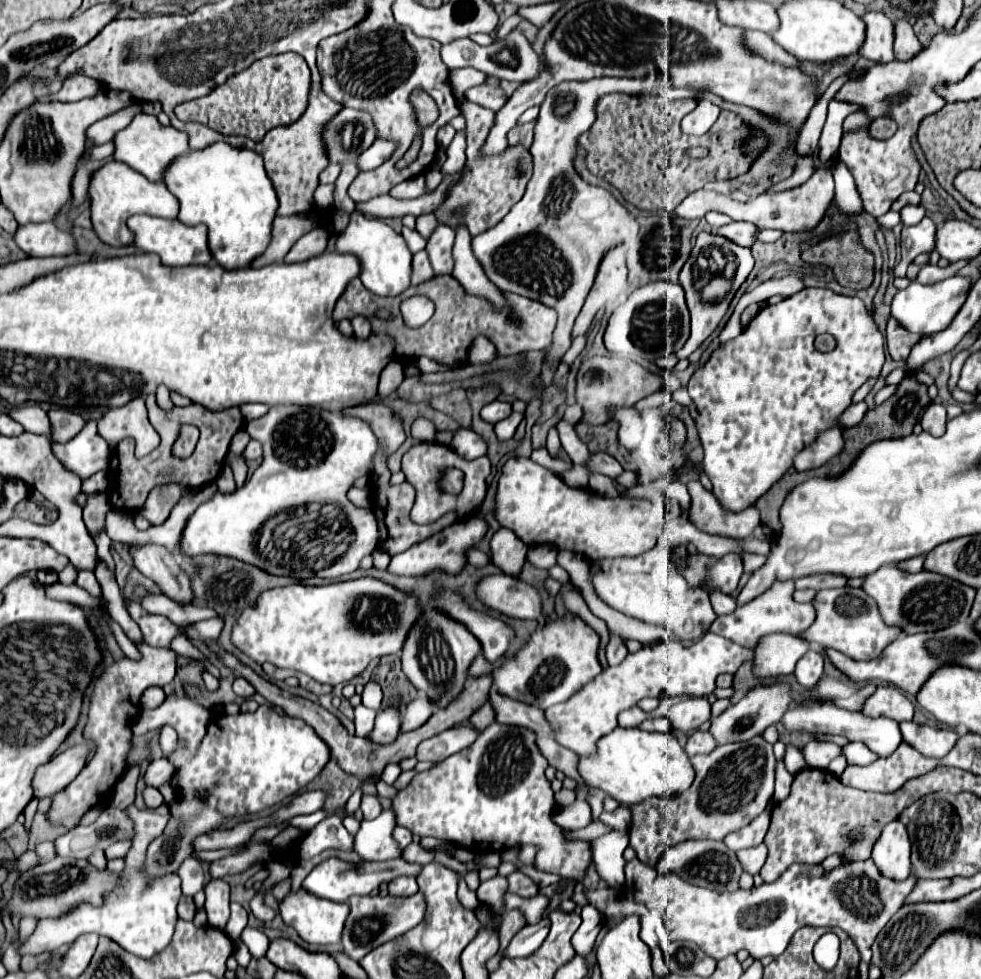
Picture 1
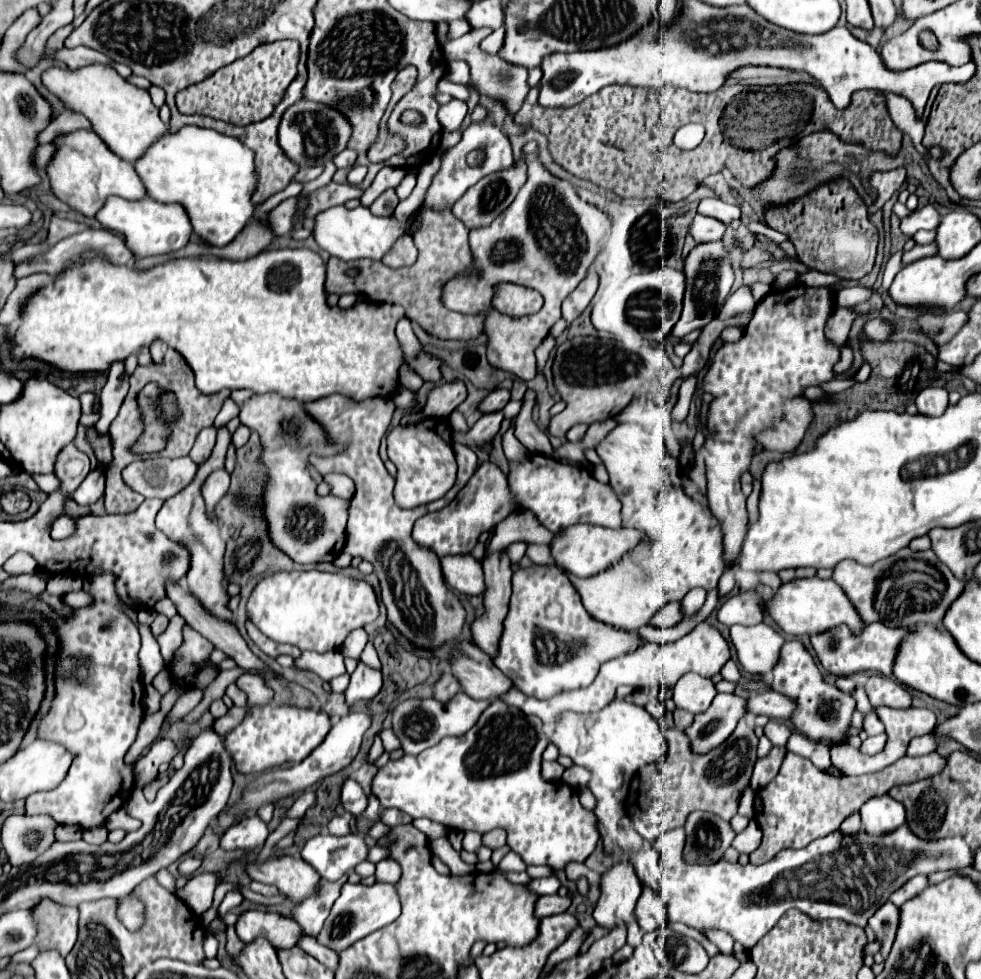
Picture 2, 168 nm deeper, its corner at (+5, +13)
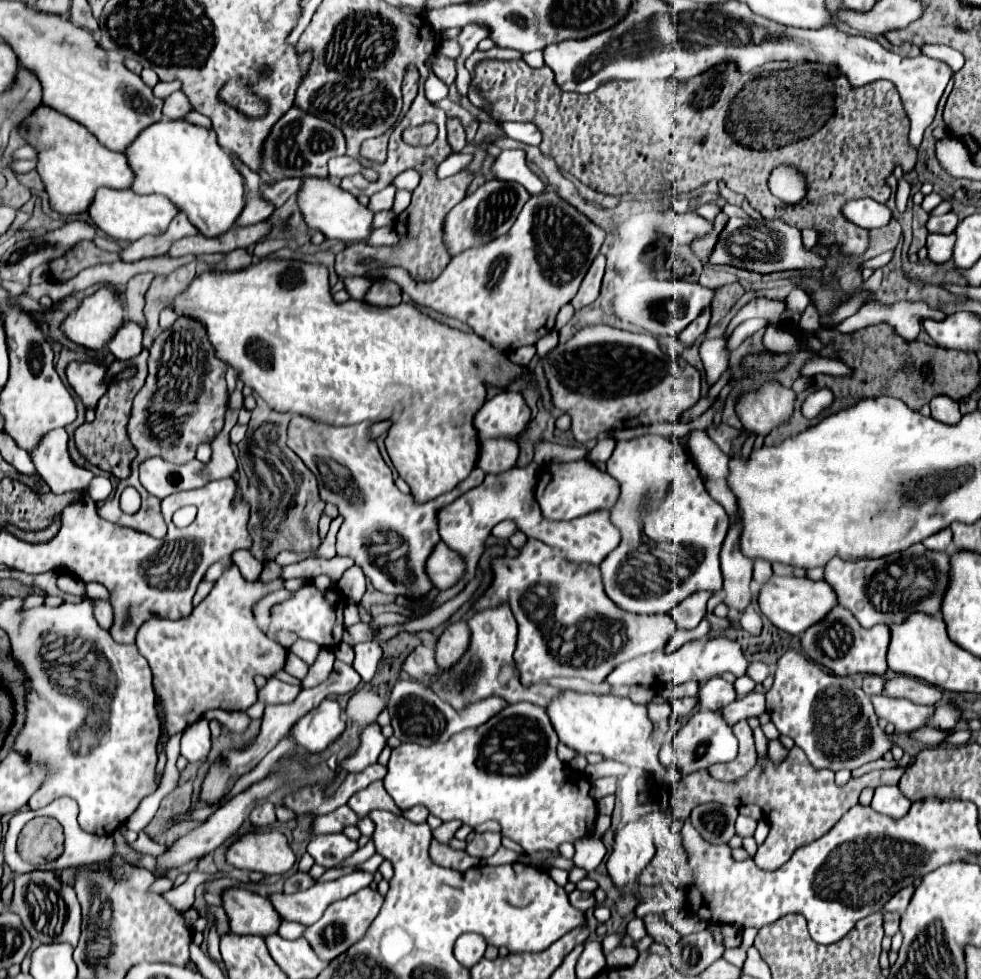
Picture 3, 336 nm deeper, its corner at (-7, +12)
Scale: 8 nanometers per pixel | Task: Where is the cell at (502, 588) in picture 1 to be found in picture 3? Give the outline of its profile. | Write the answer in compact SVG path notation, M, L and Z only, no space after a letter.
M440 541L436 549L432 549L432 555L428 557L426 569L428 575L432 577L432 585L436 585L436 589L442 591L452 587L464 575L466 567L460 555Z

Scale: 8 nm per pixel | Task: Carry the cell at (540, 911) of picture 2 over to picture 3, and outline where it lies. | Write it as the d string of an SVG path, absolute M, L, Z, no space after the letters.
M574 889L572 893L568 893L568 899L570 899L572 907L576 907L580 911L586 911L586 909L590 909L590 907L596 905L594 893L590 893L590 891L578 891L578 889Z

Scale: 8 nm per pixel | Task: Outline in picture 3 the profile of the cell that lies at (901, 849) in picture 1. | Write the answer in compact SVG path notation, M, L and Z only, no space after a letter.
M876 787L874 789L874 799L872 799L872 809L888 815L888 817L904 817L912 805L912 801L908 801L898 787Z

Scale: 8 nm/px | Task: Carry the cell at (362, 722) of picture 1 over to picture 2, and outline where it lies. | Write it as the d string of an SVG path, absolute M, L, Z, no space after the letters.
M358 664L344 692L346 704L352 708L358 704L358 700L372 700L380 692L380 688L382 688L382 674L376 670L370 670L364 664Z

